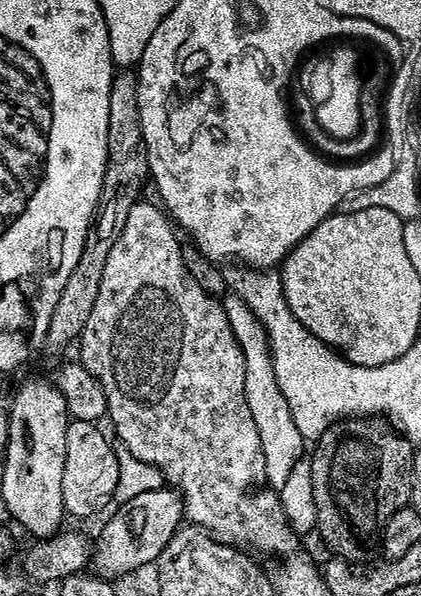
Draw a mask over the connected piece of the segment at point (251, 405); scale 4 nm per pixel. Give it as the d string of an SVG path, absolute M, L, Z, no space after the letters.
M227 294L221 300L221 305L244 357L244 401L248 405L252 425L260 435L265 482L271 488L279 489L287 480L292 465L304 451L304 440L300 429L296 429L296 421L292 421L292 413L288 409L288 401L284 401L280 393L280 385L276 385L276 373L272 369L270 356L270 342L266 339L266 330L260 325L256 313L252 313L252 309L248 309L248 305L244 305L242 299L237 299L231 294Z

